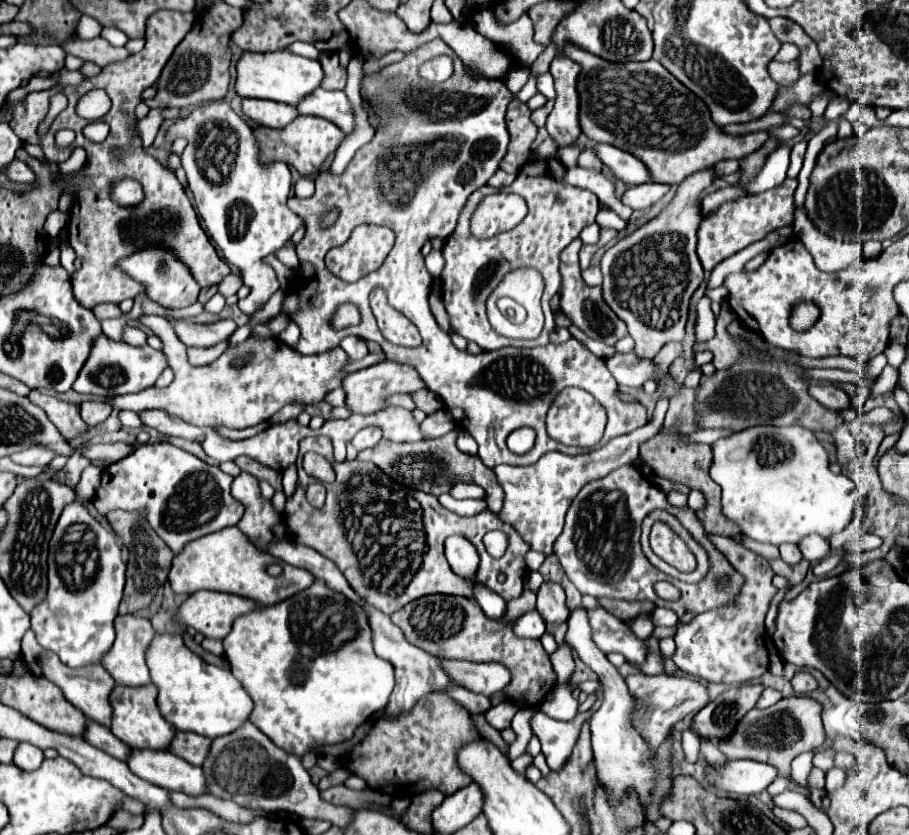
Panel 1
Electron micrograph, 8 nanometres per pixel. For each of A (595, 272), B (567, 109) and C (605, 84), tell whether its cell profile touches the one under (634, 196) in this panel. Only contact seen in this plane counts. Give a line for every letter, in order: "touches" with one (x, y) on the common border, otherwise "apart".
A: apart
B: apart
C: touches (661, 182)

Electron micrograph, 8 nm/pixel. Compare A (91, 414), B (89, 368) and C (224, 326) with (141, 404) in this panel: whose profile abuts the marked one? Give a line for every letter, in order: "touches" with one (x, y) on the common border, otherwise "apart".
A: touches (107, 405)
B: touches (129, 393)
C: touches (176, 334)

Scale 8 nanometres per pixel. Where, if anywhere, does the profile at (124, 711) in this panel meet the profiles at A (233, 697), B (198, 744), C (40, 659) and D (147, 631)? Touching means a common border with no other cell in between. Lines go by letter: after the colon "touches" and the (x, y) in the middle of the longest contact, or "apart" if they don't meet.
A: touches (160, 711)
B: touches (172, 740)
C: touches (111, 705)
D: touches (133, 686)

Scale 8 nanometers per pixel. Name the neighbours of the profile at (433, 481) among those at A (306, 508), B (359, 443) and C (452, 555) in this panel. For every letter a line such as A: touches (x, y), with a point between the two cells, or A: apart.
A: touches (395, 480)
B: touches (370, 447)
C: apart

